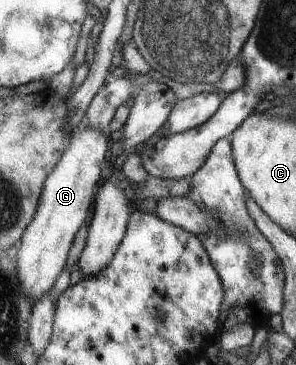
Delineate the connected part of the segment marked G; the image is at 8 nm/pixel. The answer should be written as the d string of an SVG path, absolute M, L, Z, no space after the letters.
M92 126L84 128L81 132L74 132L64 157L45 183L39 209L21 239L20 251L16 258L19 263L20 281L23 282L24 291L34 304L51 290L60 272L66 269L68 254L75 239L88 222L88 214L95 199L96 184L100 180L104 166L102 162L111 157L113 139L114 137L109 136L106 131Z

